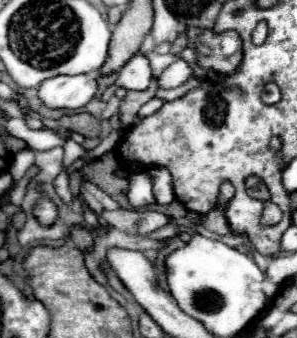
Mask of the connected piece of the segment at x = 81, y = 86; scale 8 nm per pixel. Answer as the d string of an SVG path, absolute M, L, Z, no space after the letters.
M94 74L78 76L54 76L40 84L38 98L48 108L76 110L86 106L98 94L98 82Z

